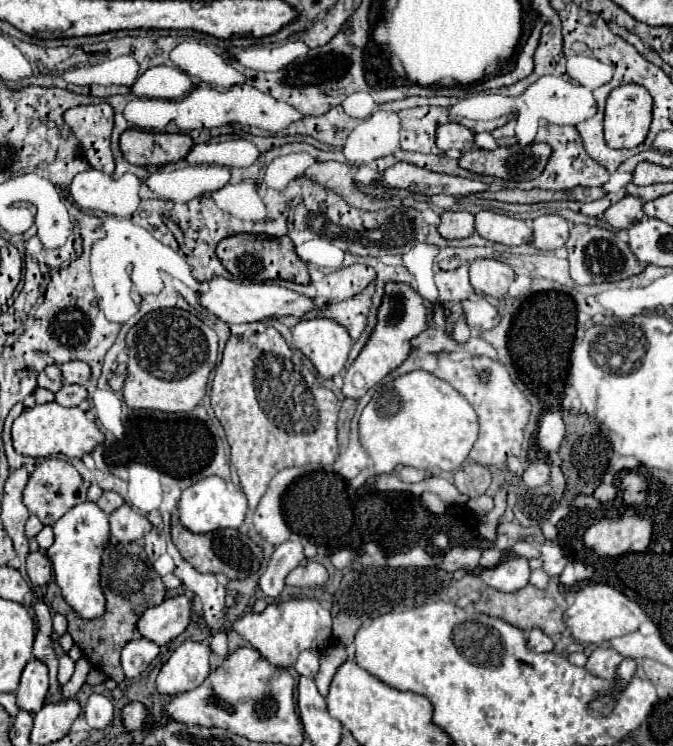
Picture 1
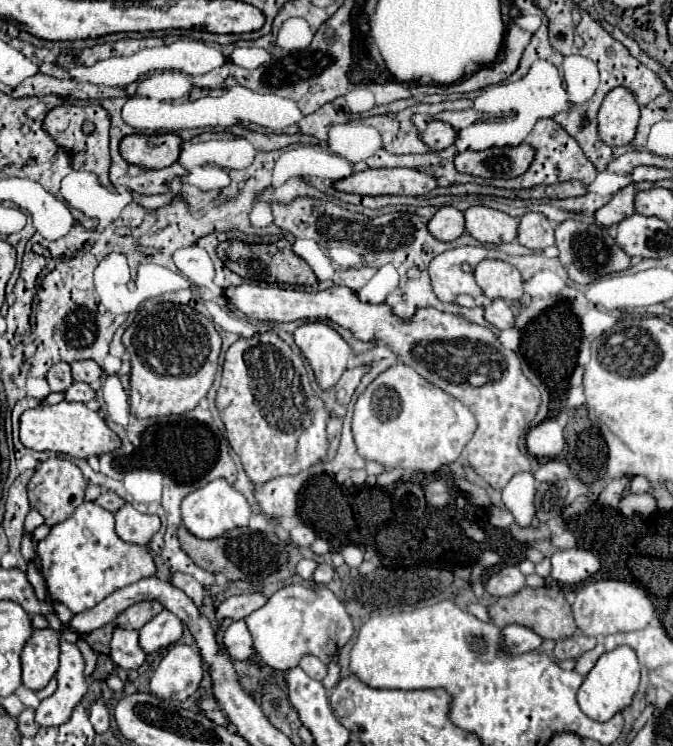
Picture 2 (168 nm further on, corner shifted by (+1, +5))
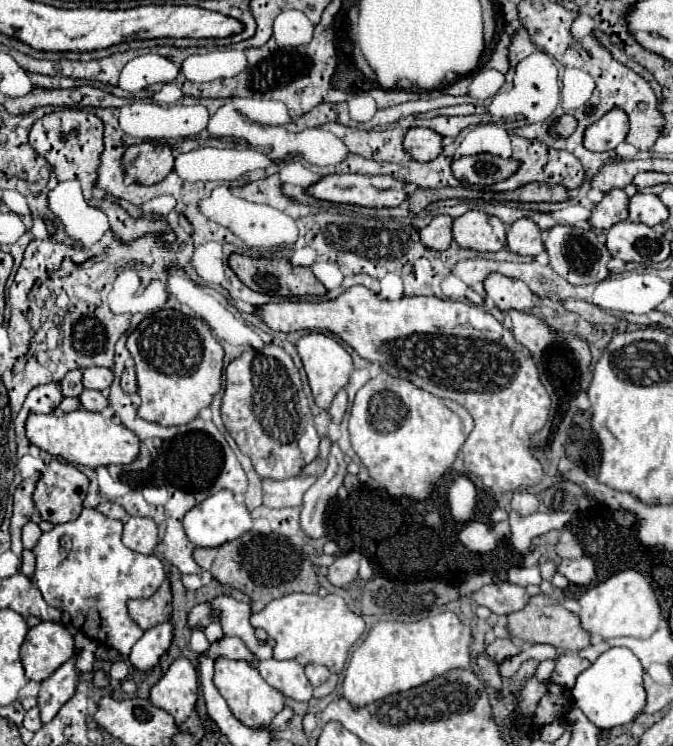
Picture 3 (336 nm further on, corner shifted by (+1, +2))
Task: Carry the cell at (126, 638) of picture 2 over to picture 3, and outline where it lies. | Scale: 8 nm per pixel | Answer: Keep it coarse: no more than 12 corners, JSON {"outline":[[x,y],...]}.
{"outline":[[83,508],[33,548],[31,582],[79,632],[127,656],[143,630],[157,556]]}

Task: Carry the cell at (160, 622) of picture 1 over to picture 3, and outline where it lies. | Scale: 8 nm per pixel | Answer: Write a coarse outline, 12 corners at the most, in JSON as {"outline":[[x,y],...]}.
{"outline":[[173,624],[147,630],[129,654],[135,670],[151,670],[169,650]]}

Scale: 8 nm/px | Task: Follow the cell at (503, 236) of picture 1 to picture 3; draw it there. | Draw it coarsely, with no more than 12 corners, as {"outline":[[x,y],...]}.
{"outline":[[479,210],[453,220],[453,240],[475,252],[505,246],[505,224]]}

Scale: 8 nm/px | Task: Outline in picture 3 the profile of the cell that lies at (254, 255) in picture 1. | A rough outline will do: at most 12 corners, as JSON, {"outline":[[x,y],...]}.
{"outline":[[229,258],[255,292],[299,298],[325,296],[311,268],[279,258]]}

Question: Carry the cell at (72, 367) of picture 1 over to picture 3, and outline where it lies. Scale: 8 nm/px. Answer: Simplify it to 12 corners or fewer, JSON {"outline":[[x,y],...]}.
{"outline":[[109,368],[83,370],[83,386],[105,390],[113,382]]}

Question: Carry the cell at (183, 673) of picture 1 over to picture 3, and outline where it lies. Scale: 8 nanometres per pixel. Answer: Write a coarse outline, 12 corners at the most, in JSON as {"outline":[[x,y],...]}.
{"outline":[[177,658],[149,700],[183,724],[195,710],[197,670]]}

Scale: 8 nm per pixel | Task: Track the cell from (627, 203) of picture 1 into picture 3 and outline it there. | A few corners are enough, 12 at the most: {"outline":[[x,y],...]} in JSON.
{"outline":[[613,188],[593,208],[589,224],[607,230],[627,220],[629,196]]}

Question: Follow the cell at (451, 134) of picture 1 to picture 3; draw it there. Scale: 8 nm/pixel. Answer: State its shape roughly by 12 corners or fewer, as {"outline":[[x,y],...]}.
{"outline":[[409,128],[405,152],[417,162],[441,154],[441,136],[427,128]]}

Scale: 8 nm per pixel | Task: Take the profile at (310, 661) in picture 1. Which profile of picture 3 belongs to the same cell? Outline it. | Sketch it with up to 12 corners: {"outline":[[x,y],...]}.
{"outline":[[305,666],[313,686],[323,684],[331,676],[325,666]]}

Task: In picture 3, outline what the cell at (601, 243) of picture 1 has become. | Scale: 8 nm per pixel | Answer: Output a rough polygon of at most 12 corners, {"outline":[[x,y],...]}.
{"outline":[[591,230],[547,232],[553,272],[569,284],[609,276],[605,244]]}

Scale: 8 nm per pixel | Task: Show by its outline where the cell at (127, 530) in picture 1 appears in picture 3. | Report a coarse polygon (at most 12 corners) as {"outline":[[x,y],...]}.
{"outline":[[133,516],[123,528],[123,544],[153,554],[157,524]]}

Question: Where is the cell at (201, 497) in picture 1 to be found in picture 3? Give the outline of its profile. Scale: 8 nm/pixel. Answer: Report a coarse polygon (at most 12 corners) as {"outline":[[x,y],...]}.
{"outline":[[221,490],[183,518],[197,548],[219,548],[253,526],[249,510]]}

